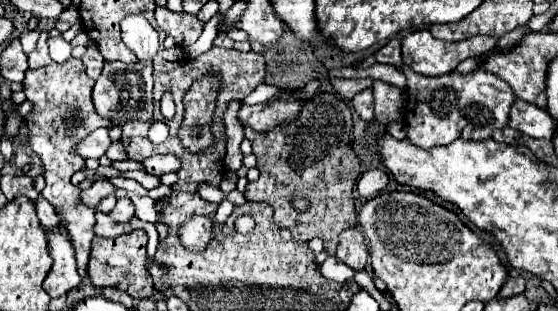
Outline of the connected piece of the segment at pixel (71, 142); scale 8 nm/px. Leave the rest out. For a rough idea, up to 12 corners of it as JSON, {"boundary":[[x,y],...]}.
{"boundary":[[74,57],[28,69],[28,145],[86,273],[94,209],[70,181],[76,145],[112,127]]}

